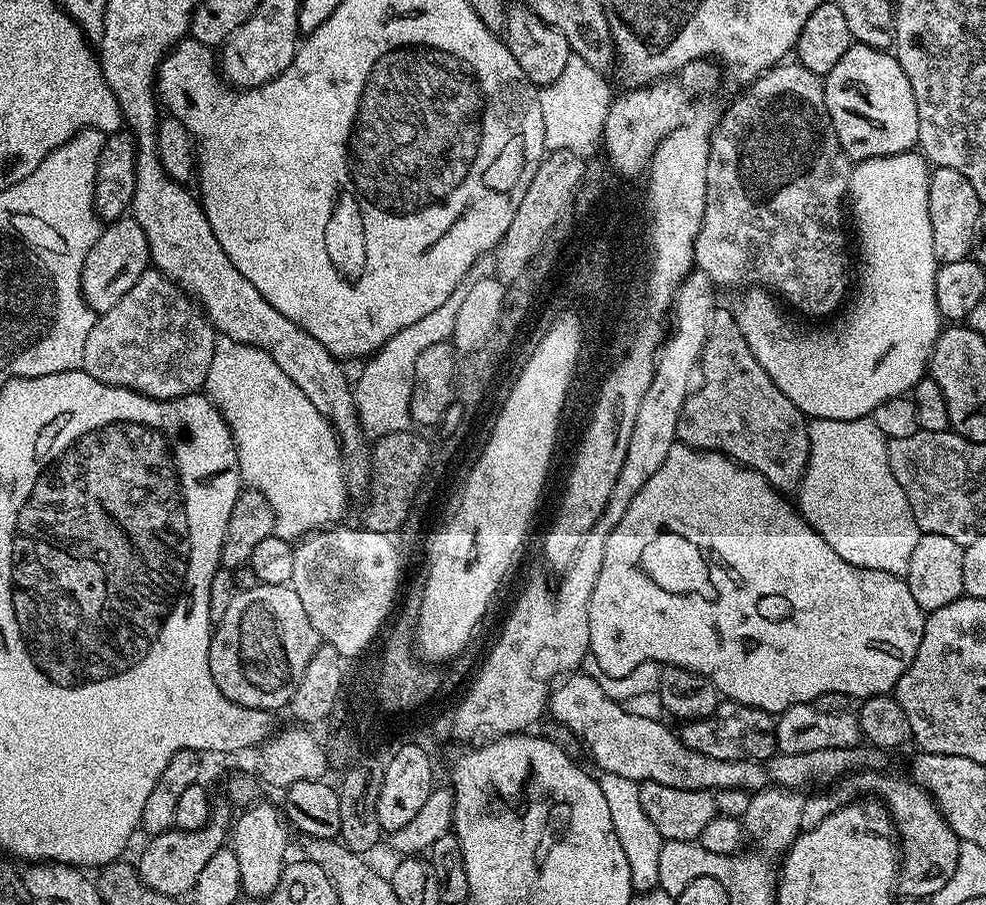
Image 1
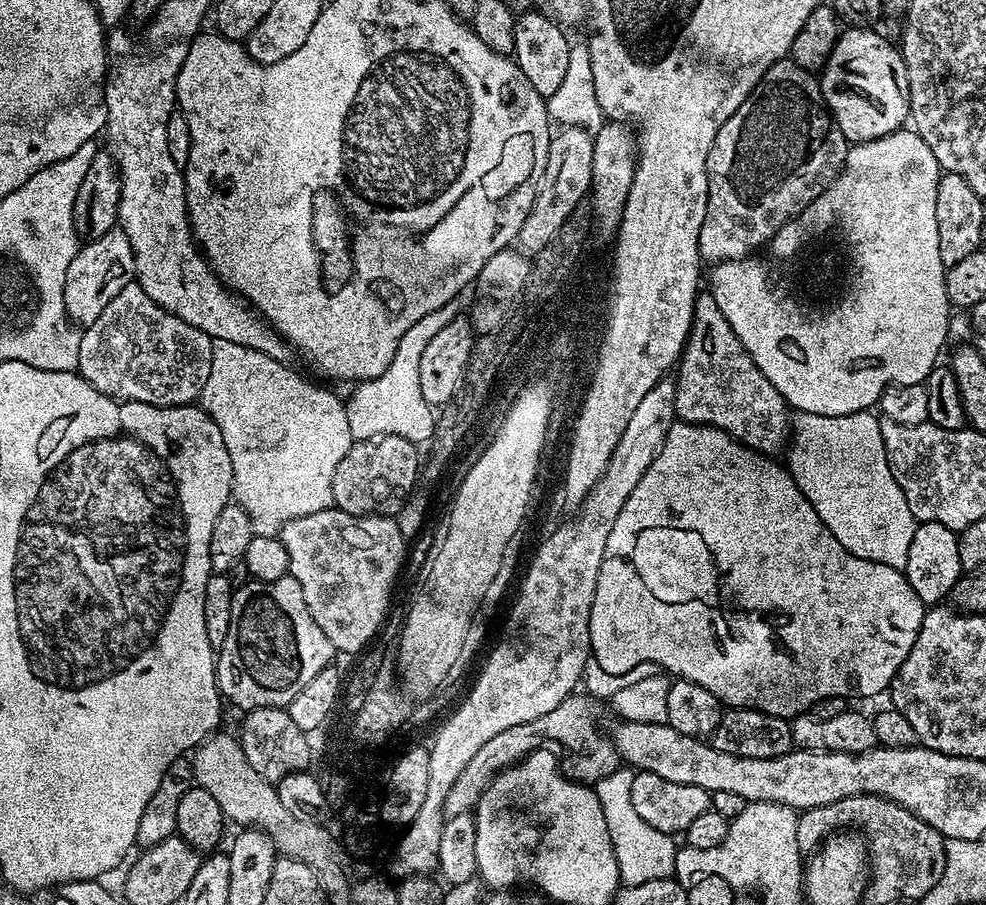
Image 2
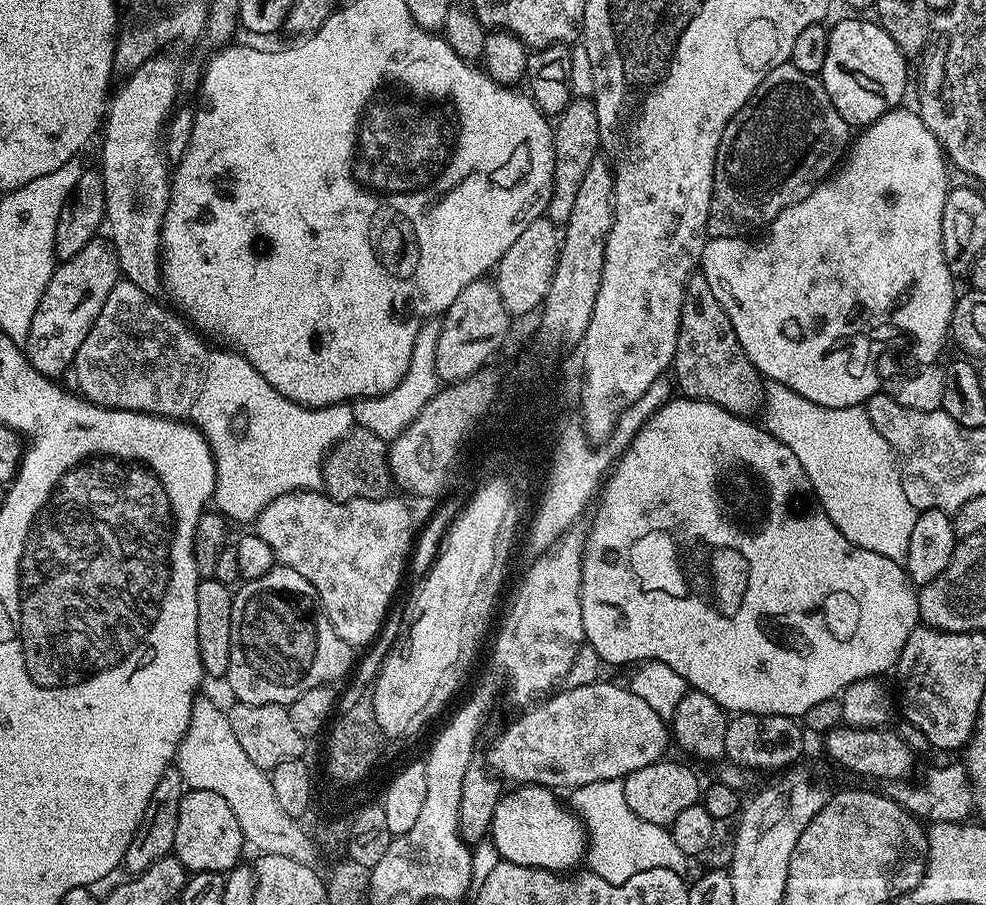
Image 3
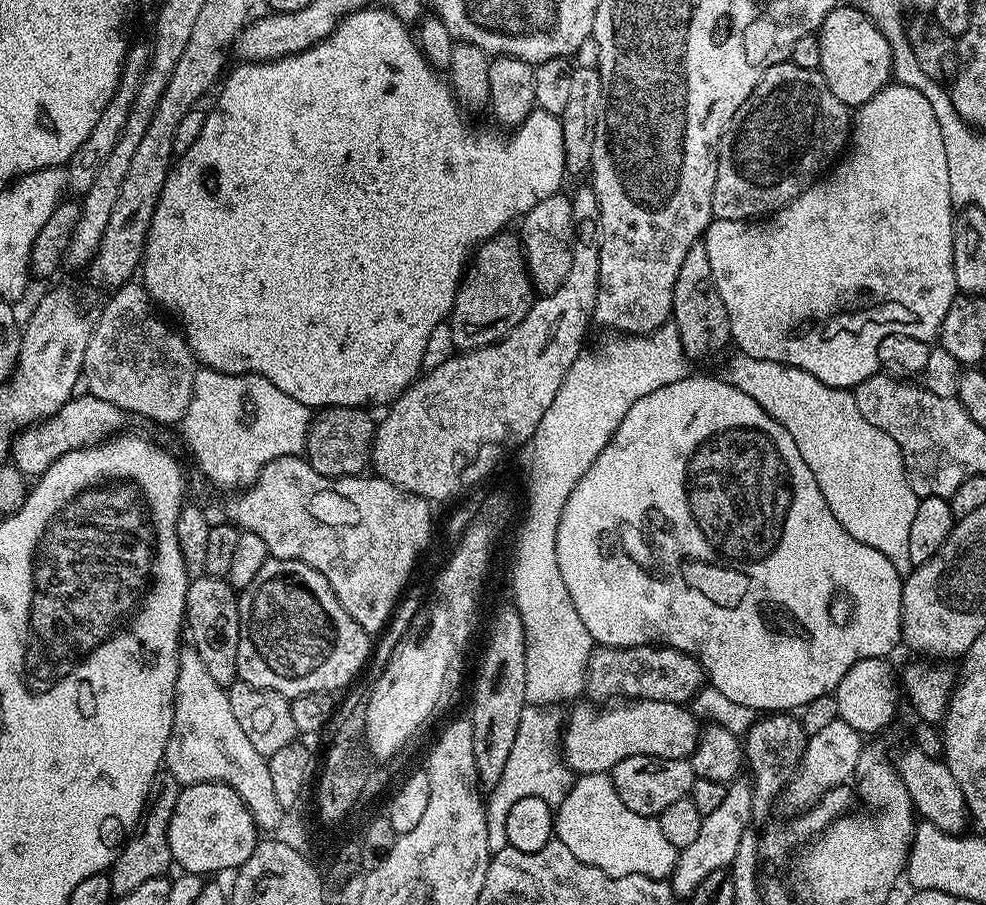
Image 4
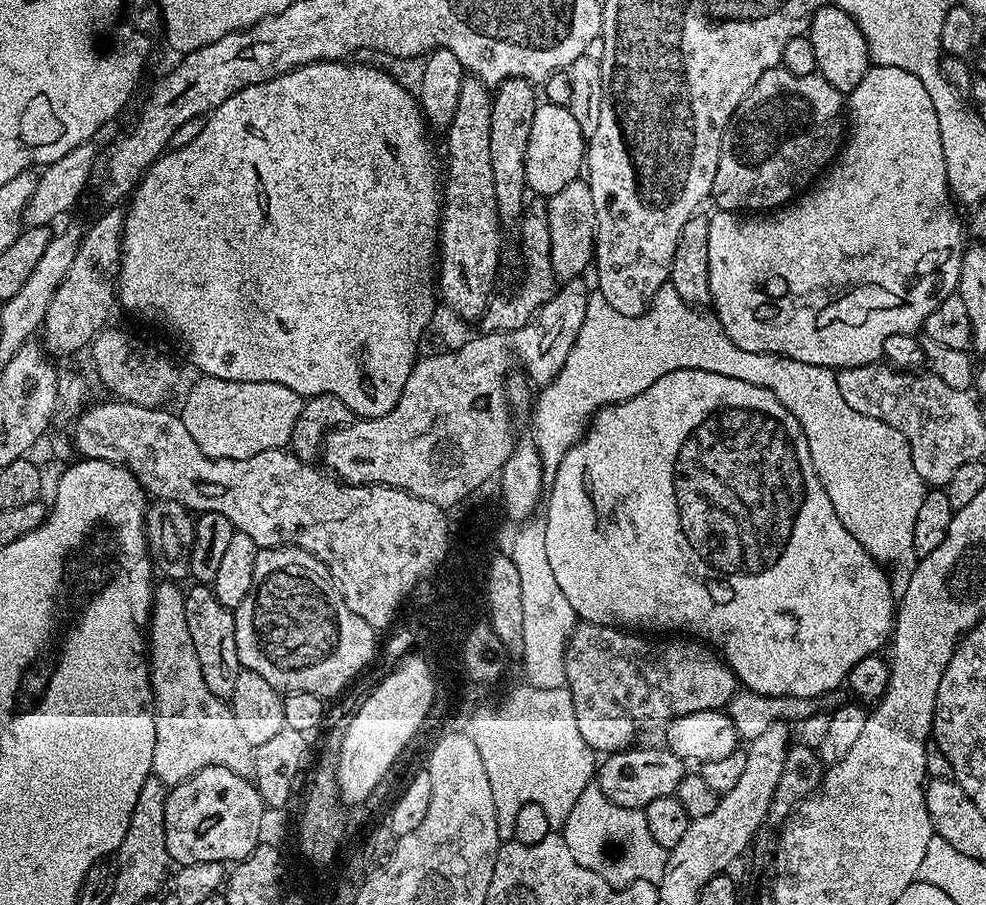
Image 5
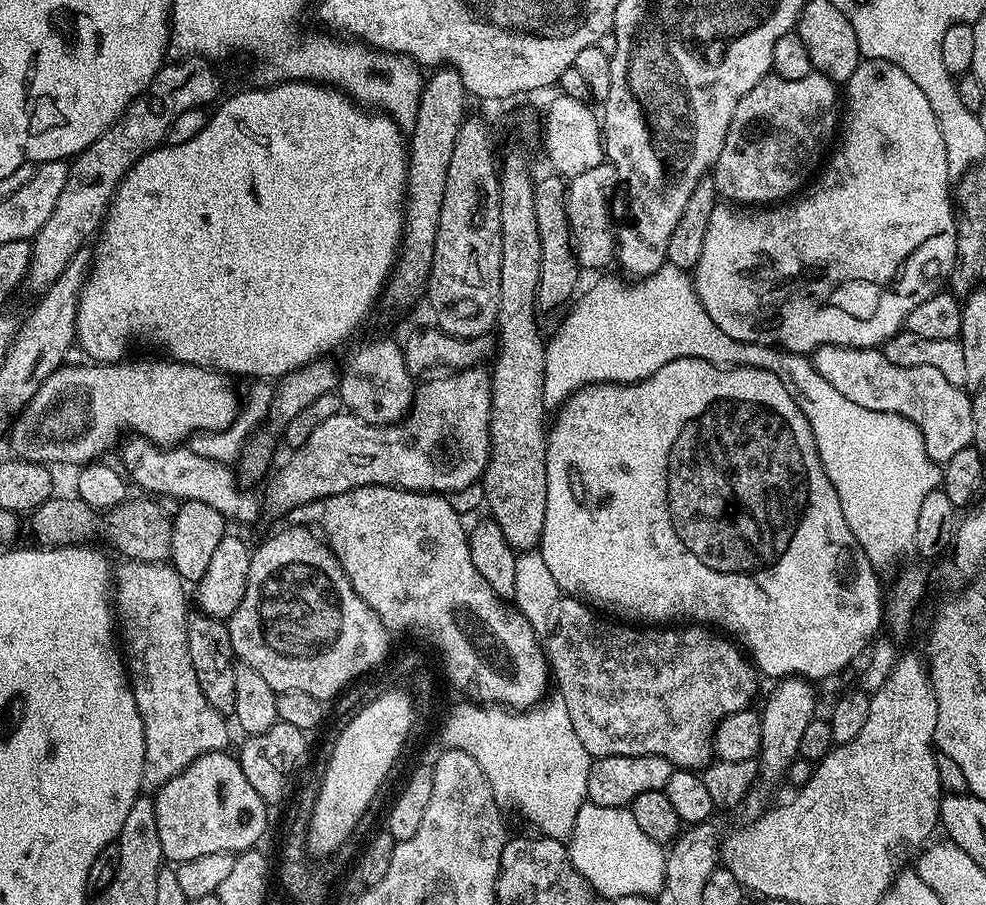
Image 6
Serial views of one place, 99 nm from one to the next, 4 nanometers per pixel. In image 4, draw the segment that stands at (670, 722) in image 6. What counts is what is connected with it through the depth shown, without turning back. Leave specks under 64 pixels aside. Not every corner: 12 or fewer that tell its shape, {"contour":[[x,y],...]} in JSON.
{"contour":[[597,647],[586,696],[687,705],[705,687],[690,654]]}

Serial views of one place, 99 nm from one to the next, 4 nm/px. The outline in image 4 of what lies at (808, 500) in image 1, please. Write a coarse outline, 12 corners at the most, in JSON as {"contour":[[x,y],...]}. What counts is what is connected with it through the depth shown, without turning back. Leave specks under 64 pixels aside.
{"contour":[[728,360],[728,383],[790,430],[850,538],[911,572],[898,442],[849,389]]}

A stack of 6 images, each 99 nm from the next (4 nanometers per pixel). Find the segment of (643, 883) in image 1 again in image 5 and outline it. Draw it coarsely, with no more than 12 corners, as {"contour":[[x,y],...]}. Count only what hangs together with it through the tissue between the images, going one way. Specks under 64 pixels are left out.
{"contour":[[588,784],[562,835],[615,889],[662,878],[643,811]]}

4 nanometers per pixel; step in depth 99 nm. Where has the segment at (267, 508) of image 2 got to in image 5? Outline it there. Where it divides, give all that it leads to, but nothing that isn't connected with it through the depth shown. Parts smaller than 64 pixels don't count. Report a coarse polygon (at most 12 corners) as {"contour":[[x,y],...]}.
{"contour":[[205,375],[178,415],[202,454],[245,460],[291,441],[305,397]]}

